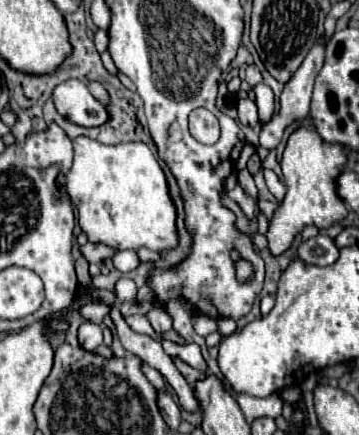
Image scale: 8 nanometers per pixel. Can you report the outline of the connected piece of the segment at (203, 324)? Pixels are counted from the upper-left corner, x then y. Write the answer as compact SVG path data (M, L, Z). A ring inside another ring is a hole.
M195 317L193 327L201 337L207 337L209 333L217 331L217 321L211 321L211 317Z

